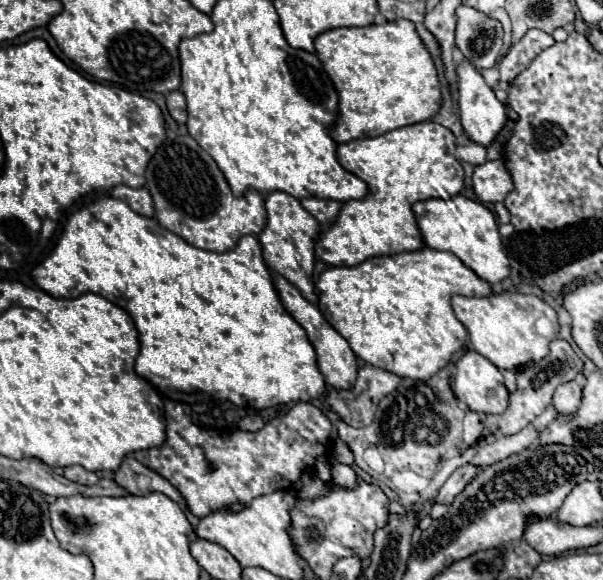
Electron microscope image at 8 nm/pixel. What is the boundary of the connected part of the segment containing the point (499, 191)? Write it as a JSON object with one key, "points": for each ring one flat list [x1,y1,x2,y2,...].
{"points":[[489,160,475,168,473,190,481,202,503,202,513,190,513,178,503,160]]}

